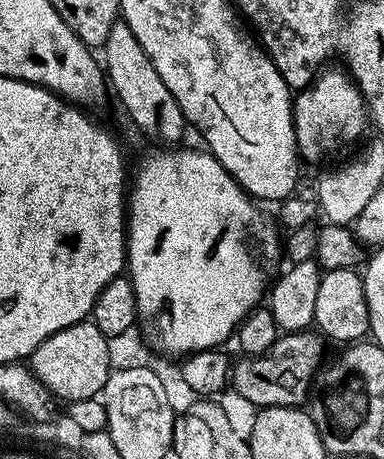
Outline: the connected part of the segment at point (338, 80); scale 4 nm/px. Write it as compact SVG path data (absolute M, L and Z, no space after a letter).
M325 69L308 87L298 90L293 100L293 128L297 134L297 154L302 160L317 163L328 151L353 143L367 127L367 104L357 84L344 70Z

